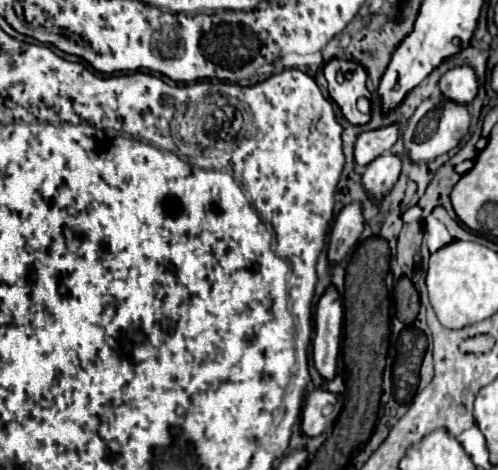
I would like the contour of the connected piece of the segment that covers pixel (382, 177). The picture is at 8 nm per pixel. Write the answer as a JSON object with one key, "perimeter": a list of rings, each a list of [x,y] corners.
{"perimeter":[[[384,154],[364,168],[362,186],[374,198],[374,202],[380,202],[392,190],[392,184],[396,184],[400,176],[400,166],[402,162],[398,156]]]}

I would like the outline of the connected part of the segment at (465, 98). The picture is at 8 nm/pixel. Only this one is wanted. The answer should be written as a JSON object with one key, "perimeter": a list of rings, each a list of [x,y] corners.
{"perimeter":[[[456,66],[440,78],[440,90],[448,100],[460,100],[460,104],[470,104],[476,98],[478,82],[470,66]]]}

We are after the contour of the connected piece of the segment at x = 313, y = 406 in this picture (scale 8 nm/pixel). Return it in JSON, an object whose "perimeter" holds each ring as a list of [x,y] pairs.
{"perimeter":[[[328,390],[310,392],[306,398],[306,406],[302,410],[302,422],[300,422],[302,434],[316,438],[328,426],[332,426],[332,422],[336,420],[336,410],[334,410],[336,402],[338,398]]]}

